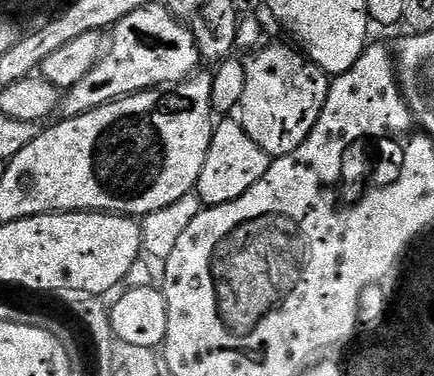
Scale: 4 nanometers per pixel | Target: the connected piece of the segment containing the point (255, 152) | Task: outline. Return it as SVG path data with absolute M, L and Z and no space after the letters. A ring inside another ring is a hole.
M238 118L223 119L220 123L218 120L217 126L211 132L211 144L209 153L205 157L205 165L201 165L201 177L195 186L200 204L203 207L216 207L225 205L229 201L237 201L241 193L249 193L249 189L253 189L253 185L257 185L257 181L265 177L265 173L271 168L271 160L272 156L267 155L265 149L261 149L261 145L257 145L253 137L249 137L249 133L245 133L242 122Z

